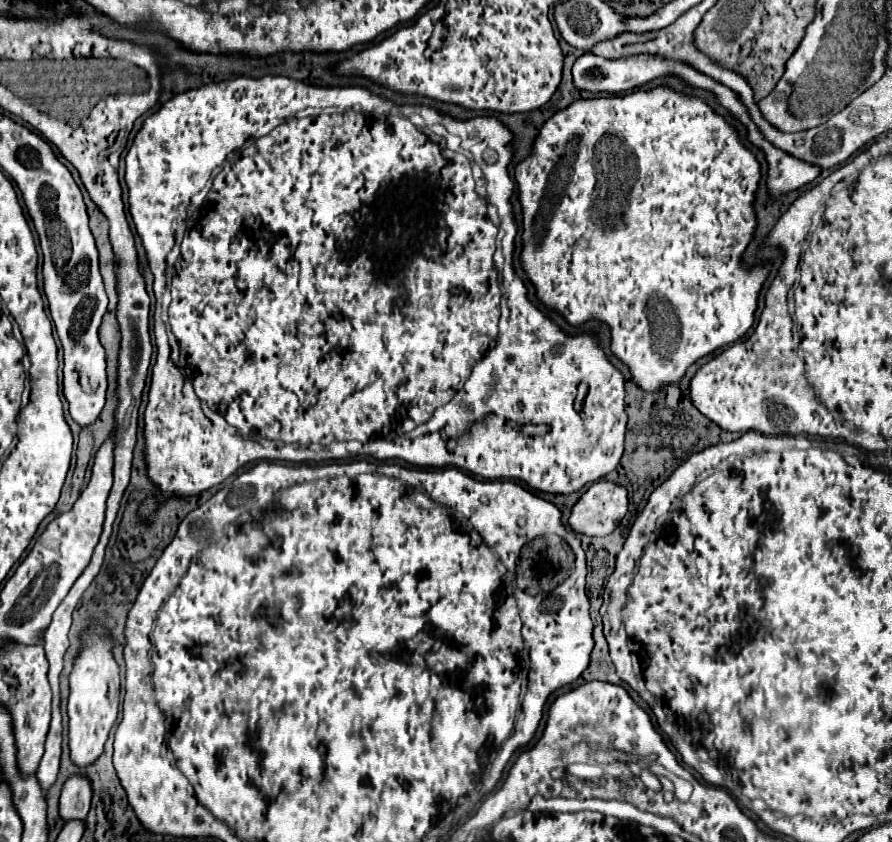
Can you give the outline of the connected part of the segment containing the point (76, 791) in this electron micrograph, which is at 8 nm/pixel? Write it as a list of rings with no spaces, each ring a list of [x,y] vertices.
[[[84,773],[72,775],[62,789],[60,797],[60,815],[70,821],[70,819],[86,819],[90,811],[90,801],[92,801],[92,781]]]

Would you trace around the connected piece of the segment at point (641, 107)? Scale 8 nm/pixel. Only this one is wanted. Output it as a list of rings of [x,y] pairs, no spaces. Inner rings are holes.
[[[660,85],[654,89],[636,89],[626,95],[578,99],[572,105],[556,111],[540,127],[528,157],[530,157],[528,159],[530,163],[522,159],[514,167],[514,179],[518,185],[518,203],[522,209],[520,263],[530,283],[536,287],[536,299],[544,307],[560,313],[562,319],[572,327],[578,327],[590,321],[606,323],[612,333],[610,351],[628,367],[632,381],[642,391],[660,393],[664,387],[678,383],[686,375],[686,369],[692,363],[696,363],[698,359],[718,349],[724,349],[736,343],[748,333],[748,329],[754,323],[760,290],[768,279],[771,267],[770,261],[764,261],[755,269],[746,269],[744,259],[742,259],[758,227],[758,219],[754,211],[754,195],[758,189],[758,179],[762,177],[762,169],[756,155],[748,147],[742,145],[738,131],[730,123],[726,123],[724,117],[718,115],[706,101],[696,95],[686,95],[682,91],[676,91],[670,85]]]

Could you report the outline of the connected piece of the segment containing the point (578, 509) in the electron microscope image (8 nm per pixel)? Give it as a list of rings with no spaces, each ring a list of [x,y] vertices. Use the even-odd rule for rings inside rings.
[[[596,481],[578,499],[570,515],[570,527],[586,535],[610,535],[628,511],[626,487],[612,481]]]

